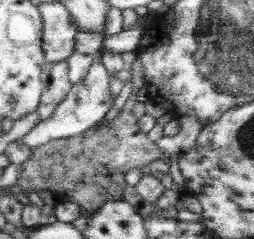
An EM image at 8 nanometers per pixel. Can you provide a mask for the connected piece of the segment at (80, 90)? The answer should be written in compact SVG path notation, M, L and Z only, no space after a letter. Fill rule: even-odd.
M95 58L86 80L73 85L72 90L58 105L55 113L49 119L40 120L30 132L19 139L20 143L29 146L30 149L45 147L51 140L78 136L100 125L100 122L106 118L106 114L114 106L114 98L112 98L112 92L110 92L110 80L112 80L112 77L103 61L100 58Z

